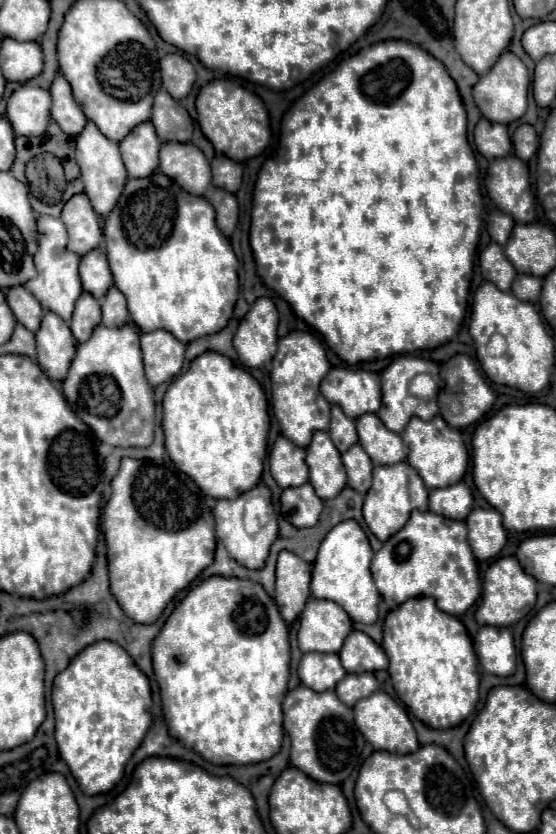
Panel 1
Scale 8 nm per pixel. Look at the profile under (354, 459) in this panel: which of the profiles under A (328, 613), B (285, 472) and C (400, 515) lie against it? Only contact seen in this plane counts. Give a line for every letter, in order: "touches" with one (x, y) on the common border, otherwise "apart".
A: apart
B: apart
C: touches (371, 480)

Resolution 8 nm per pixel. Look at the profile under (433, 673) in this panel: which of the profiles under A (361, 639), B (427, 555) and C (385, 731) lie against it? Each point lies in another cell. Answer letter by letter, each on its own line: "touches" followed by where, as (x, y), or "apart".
A: touches (386, 656)
B: touches (434, 601)
C: touches (403, 705)

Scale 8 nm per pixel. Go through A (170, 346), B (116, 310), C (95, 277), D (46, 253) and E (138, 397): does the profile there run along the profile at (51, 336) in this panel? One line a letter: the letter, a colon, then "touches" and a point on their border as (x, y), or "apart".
A: apart
B: apart
C: apart
D: touches (57, 315)
E: touches (71, 362)

